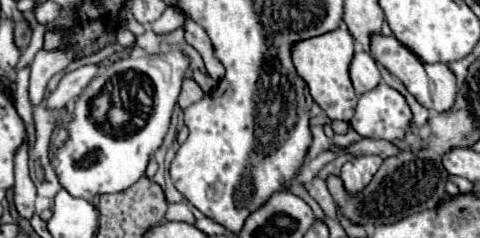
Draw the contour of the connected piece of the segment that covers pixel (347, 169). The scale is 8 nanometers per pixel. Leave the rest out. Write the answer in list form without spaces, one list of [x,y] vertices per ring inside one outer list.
[[[357,157],[357,159],[347,161],[341,167],[341,175],[339,175],[345,191],[349,195],[357,195],[359,191],[363,191],[365,185],[375,175],[375,169],[379,169],[381,161],[383,161],[381,157]]]

